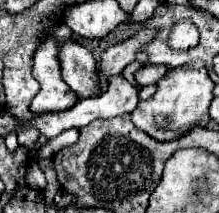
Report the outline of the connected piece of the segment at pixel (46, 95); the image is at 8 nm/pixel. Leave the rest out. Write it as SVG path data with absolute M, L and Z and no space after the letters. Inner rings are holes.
M48 36L34 54L34 78L40 82L40 92L30 102L32 114L46 114L54 110L66 110L78 102L76 94L60 76L58 60L60 44L54 36Z

